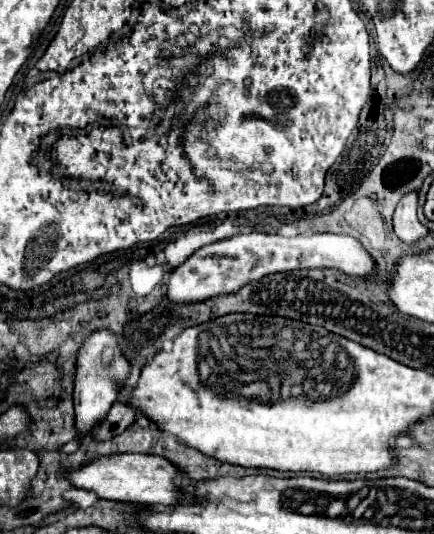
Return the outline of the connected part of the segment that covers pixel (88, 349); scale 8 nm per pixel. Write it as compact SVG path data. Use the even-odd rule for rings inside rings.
M94 330L82 342L76 352L76 382L74 382L74 410L76 410L76 430L78 434L90 434L98 428L100 420L108 414L110 406L118 400L120 386L126 382L132 364L124 358L116 336L110 330Z

